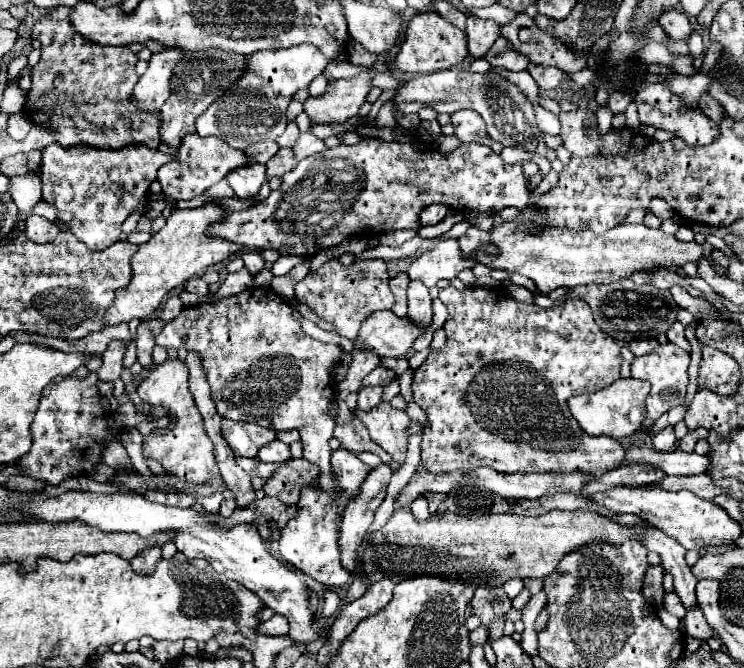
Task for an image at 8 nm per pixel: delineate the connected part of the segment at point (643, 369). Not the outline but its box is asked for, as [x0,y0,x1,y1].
[631,343,689,425]

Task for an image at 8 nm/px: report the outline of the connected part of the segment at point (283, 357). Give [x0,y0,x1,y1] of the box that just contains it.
[157,289,343,499]

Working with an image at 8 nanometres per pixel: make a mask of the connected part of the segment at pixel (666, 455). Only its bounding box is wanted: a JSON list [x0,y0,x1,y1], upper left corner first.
[627,449,713,475]

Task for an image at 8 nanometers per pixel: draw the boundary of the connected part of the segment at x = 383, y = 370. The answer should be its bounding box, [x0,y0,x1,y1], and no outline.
[363,365,395,387]

